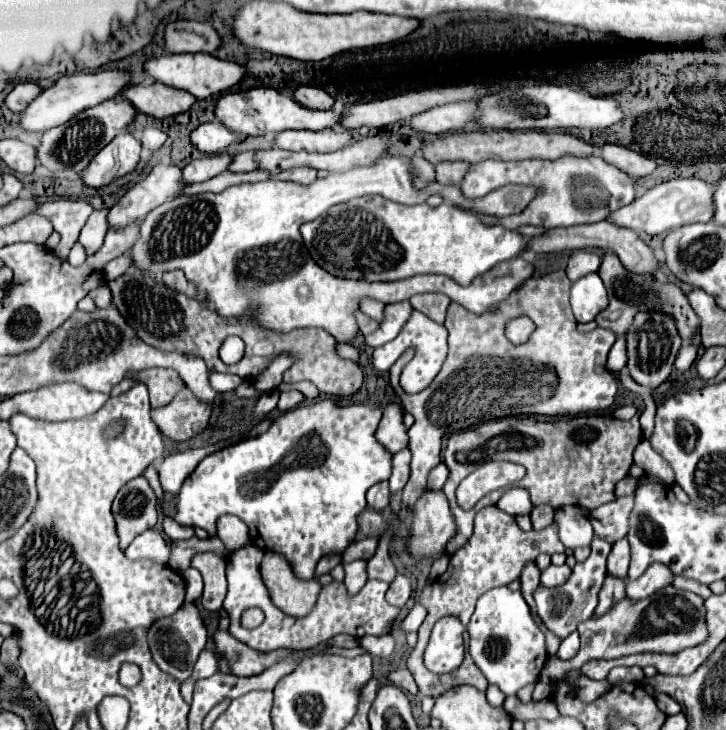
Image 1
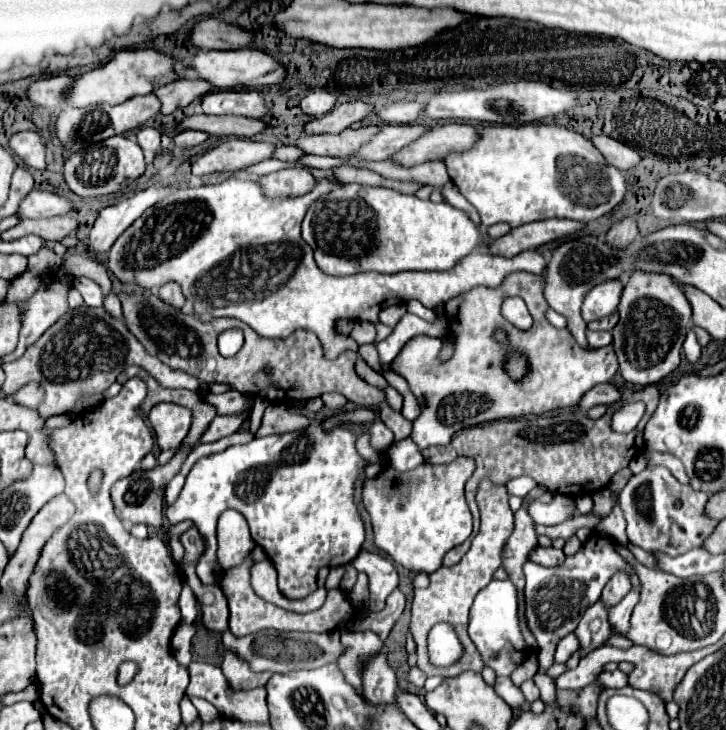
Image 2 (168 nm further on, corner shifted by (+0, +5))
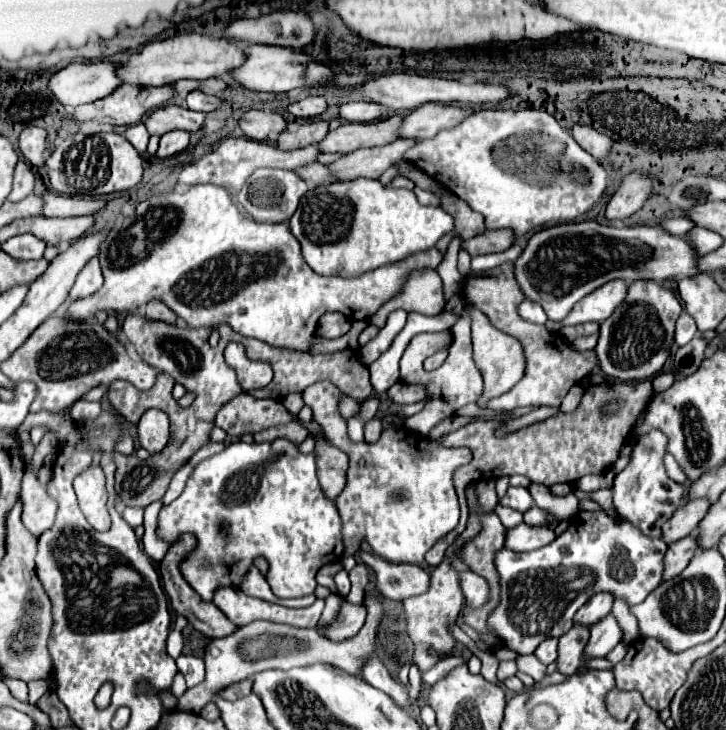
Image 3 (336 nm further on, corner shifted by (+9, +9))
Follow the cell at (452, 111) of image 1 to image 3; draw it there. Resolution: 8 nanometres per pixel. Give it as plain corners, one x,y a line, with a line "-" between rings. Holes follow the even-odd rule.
349,101
339,105
339,117
343,121
369,123
369,121
377,121
381,115
383,115
383,107
369,101

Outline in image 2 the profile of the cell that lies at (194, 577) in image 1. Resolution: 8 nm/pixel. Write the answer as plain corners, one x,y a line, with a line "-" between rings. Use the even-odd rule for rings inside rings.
184,585
184,589
182,589
180,609
182,609
182,621
184,623
194,623
196,613
198,613
198,601
194,597
194,591
188,585

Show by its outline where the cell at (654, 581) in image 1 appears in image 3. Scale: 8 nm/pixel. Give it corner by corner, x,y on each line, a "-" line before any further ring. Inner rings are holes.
611,615
591,627
591,637
583,651
583,657
605,657
621,641
621,629

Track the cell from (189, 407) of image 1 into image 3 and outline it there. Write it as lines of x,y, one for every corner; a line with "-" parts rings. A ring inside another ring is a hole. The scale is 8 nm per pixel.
149,409
139,425
137,425
137,433
139,433
139,443
143,449
147,449
151,455
159,453
167,441
169,441
169,421
165,413
159,413
155,409

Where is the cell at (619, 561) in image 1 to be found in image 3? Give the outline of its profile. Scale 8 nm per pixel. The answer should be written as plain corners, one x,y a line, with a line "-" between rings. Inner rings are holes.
597,593
597,597
591,597
591,601
587,601
587,605
583,605
583,609
579,609
579,613
575,613
573,625
585,625
585,627
595,625
605,615
609,615
611,605
613,605
611,595

